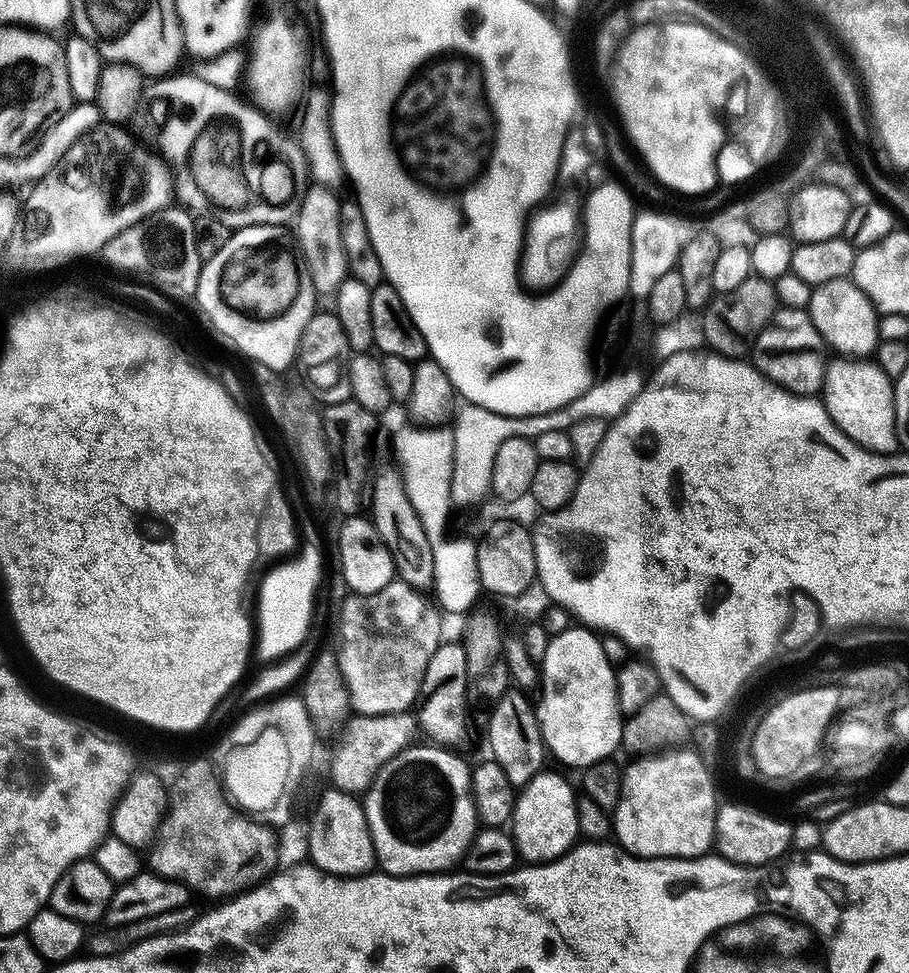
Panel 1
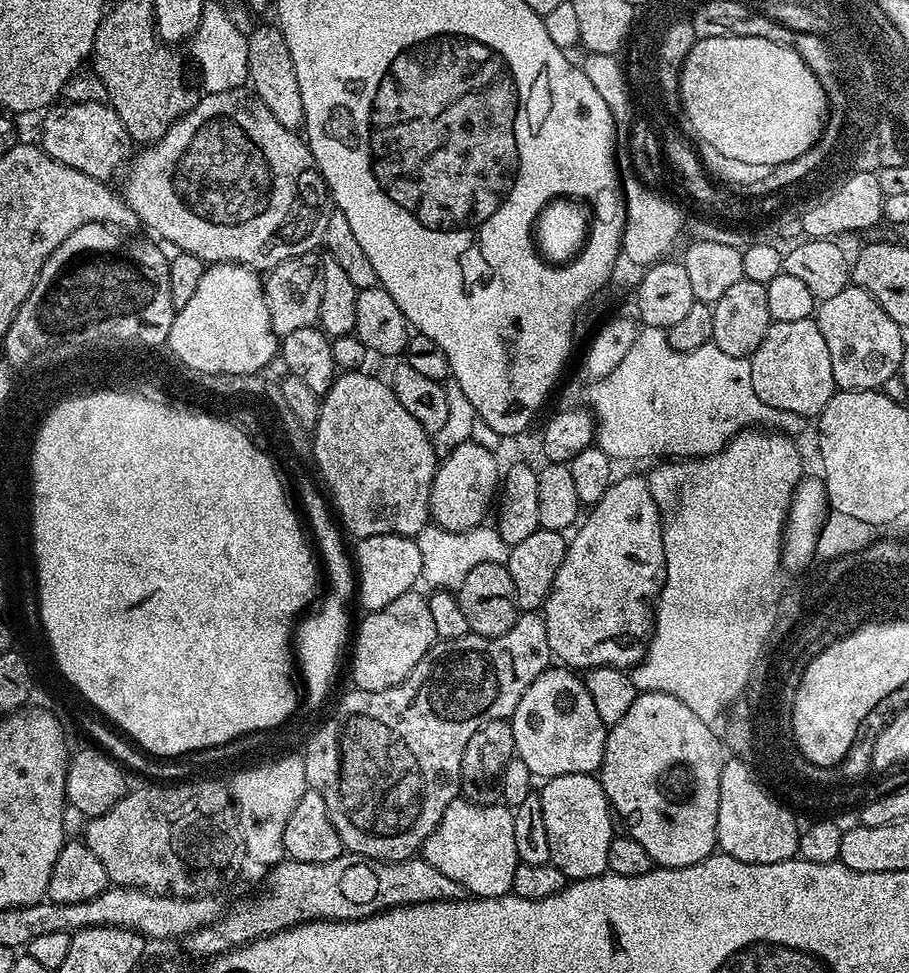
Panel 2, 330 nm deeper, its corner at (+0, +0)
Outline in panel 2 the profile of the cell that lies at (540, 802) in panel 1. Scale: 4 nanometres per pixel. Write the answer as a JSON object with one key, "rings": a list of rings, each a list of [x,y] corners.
{"rings":[[[566,774],[545,779],[543,784],[544,789],[539,789],[538,795],[542,802],[542,822],[546,822],[546,838],[550,842],[551,863],[569,881],[605,875],[613,837],[610,828],[613,811],[599,779],[592,774]]]}

